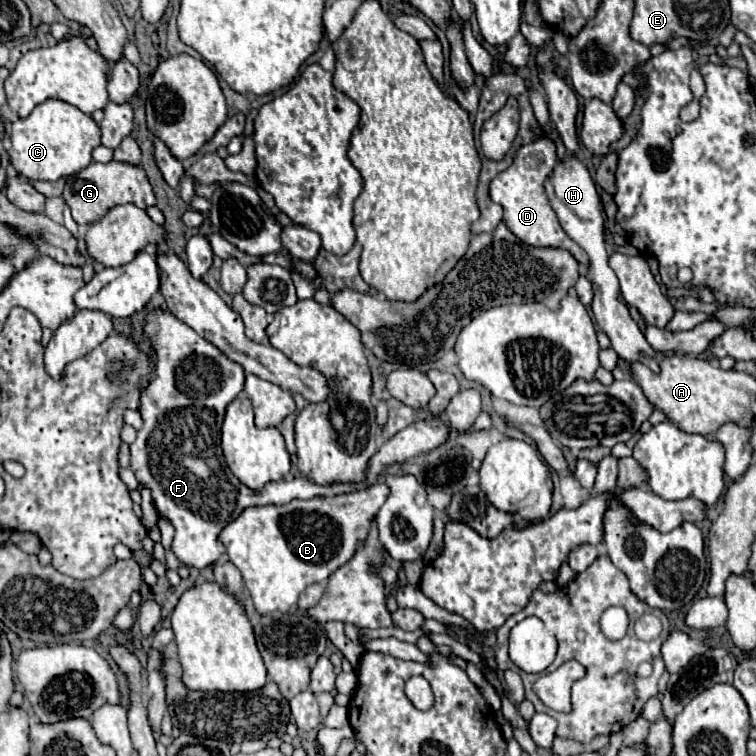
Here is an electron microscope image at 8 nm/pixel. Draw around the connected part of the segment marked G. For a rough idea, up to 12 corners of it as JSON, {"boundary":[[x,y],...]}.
{"boundary":[[90,163],[62,199],[78,225],[120,203],[156,205],[142,167]]}

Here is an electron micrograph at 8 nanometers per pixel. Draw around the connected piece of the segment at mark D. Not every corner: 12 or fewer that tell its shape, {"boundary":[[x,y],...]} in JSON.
{"boundary":[[538,139],[490,181],[506,227],[532,247],[588,265],[548,203],[556,145]]}

